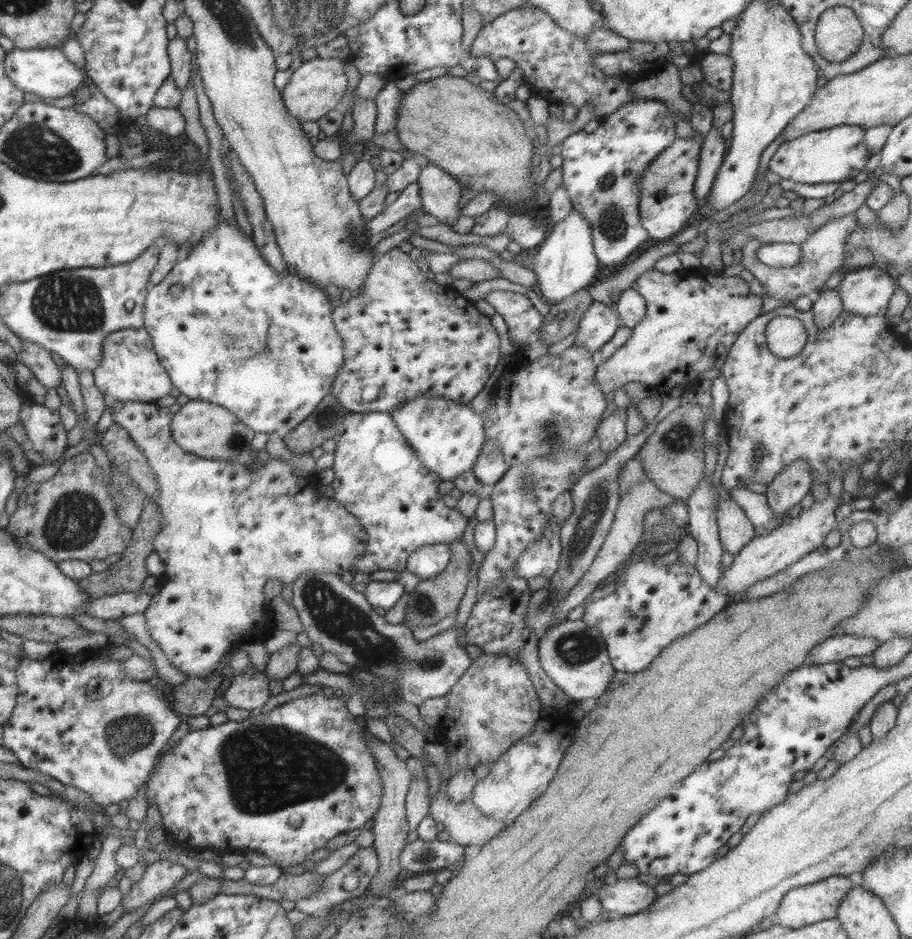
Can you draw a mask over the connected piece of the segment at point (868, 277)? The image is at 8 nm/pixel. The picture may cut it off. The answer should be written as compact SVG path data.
M880 263L847 270L835 289L845 312L855 316L884 316L895 282Z

